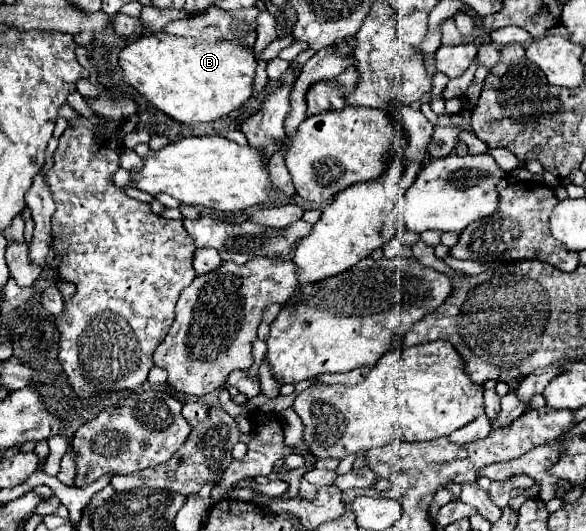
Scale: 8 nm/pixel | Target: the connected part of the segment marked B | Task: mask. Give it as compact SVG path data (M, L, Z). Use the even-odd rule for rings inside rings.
M149 34L119 52L119 66L123 68L123 80L133 86L145 100L157 106L161 112L171 116L177 122L211 122L245 104L253 94L253 80L257 70L257 58L249 46L233 44L231 40L201 42L197 38L177 38L169 34Z

